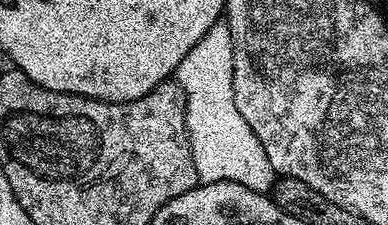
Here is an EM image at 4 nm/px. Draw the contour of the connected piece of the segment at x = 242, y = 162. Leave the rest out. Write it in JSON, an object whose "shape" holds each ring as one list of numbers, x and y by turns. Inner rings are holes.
{"shape":[[221,19,186,51,186,59,178,63,174,79,182,87,186,95,186,131,190,139,190,151,194,155,194,171,200,183,218,183,233,181,242,183,242,187,250,187,250,191,267,194,276,184,277,174,270,167,270,159,266,159,266,151,262,151,262,143,258,143,258,135,250,131,250,123,242,119,238,107,234,103,234,43,230,39,230,27,227,20]]}

